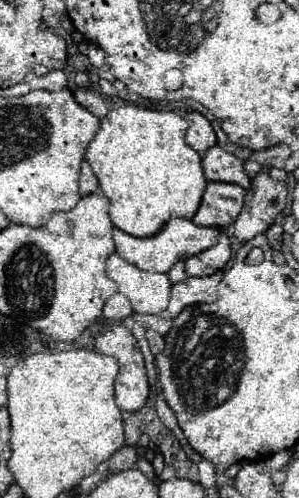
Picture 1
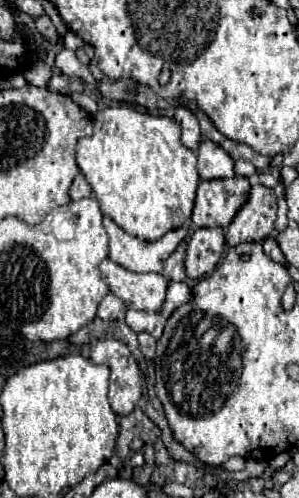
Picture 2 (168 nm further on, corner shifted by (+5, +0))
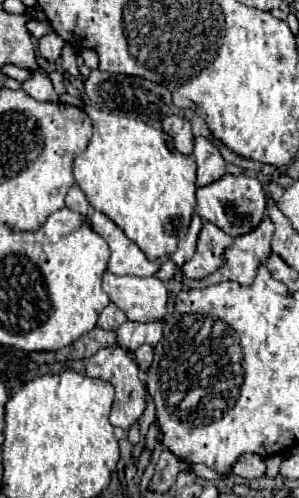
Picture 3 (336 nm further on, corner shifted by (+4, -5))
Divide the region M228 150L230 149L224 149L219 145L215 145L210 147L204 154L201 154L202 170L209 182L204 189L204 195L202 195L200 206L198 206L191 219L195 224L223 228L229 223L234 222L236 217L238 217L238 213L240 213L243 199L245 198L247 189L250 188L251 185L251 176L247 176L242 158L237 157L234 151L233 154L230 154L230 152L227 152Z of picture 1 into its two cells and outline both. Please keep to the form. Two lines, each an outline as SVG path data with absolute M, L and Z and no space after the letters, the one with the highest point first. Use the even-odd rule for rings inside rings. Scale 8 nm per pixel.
M215 145L201 154L204 176L208 181L229 182L250 188L251 176L247 176L242 158L237 157L234 151L230 154L228 150Z
M209 181L192 221L203 226L225 227L235 221L247 189L239 184Z

